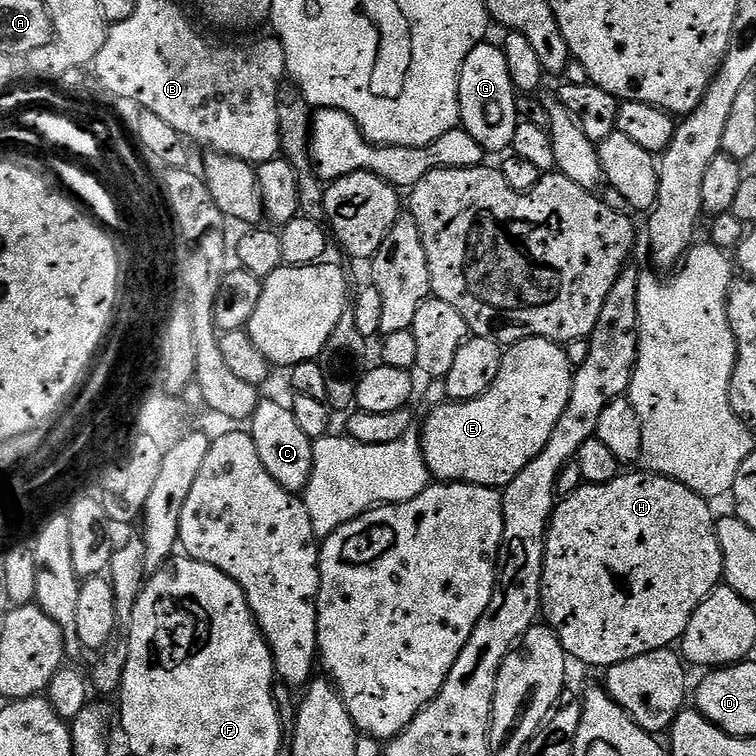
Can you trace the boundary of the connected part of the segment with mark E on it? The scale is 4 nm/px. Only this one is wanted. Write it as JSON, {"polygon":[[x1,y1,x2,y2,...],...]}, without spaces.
{"polygon":[[530,336,526,340,519,340,517,344,511,345,505,351,504,361,498,370,498,378,494,378,494,382,490,386,490,390,486,390,486,394,482,394,473,400,435,405,431,409,432,413,424,420,424,432,419,433,420,443,424,447,424,461,429,473,440,482,473,484,474,486,486,486,497,490,503,490,508,487,510,482,514,482,514,478,518,478,518,474,522,474,522,470,526,470,526,466,530,466,530,462,534,462,534,458,538,458,538,454,542,454,542,446,546,446,546,442,550,442,550,434,554,434,554,426,558,426,558,418,562,418,562,410,566,410,566,406,570,402,574,364,568,361,568,356,564,352,567,351,555,340,547,340,541,336]]}

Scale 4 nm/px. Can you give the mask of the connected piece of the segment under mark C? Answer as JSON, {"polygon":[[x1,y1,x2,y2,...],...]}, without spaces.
{"polygon":[[268,398,261,399,255,414,250,421,250,435,254,446,258,450,258,458,262,458,262,466,282,486,293,494,303,493,304,488,310,482,312,473,312,445,313,440,306,438,306,434,298,427,292,410]]}

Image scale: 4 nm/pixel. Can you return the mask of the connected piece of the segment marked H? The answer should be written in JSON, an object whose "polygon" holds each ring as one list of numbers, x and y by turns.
{"polygon":[[636,470,625,471,605,484,584,484,574,494,563,497,552,513,552,520,548,524,548,537,544,543,544,569,540,587,543,619,548,619,545,620,547,627,555,632,565,653,573,661,581,660,582,663,601,670,607,670,613,664,626,662,630,658,638,658,638,654,650,654,659,648,675,645,684,635,694,610,698,610,701,602,718,587,724,574,724,559,716,537,716,520,712,516,711,506,708,505,711,503,668,476,658,476,647,470,632,471]]}

